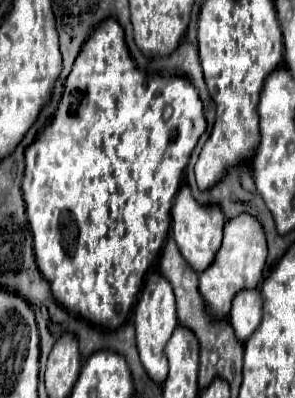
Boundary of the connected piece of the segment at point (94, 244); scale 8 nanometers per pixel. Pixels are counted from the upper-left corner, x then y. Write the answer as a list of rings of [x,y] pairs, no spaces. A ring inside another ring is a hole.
[[[109,17],[83,43],[81,53],[77,55],[75,65],[65,81],[63,99],[61,99],[61,105],[59,105],[53,121],[43,129],[43,133],[35,139],[35,143],[31,143],[25,151],[23,197],[25,197],[29,227],[33,233],[33,249],[35,249],[37,267],[39,267],[41,275],[49,281],[55,301],[59,301],[59,305],[63,305],[67,311],[81,315],[85,321],[93,323],[95,327],[117,329],[127,321],[129,311],[131,311],[131,307],[137,299],[137,293],[141,289],[141,283],[145,279],[145,273],[151,267],[151,263],[159,257],[159,253],[165,245],[169,225],[171,225],[169,213],[171,213],[173,199],[181,187],[181,177],[183,177],[183,171],[189,163],[191,151],[195,149],[195,145],[207,125],[205,115],[203,115],[203,103],[197,95],[197,89],[187,79],[167,77],[167,81],[151,81],[151,85],[145,85],[145,83],[147,83],[145,73],[137,69],[135,61],[131,59],[131,55],[127,51],[123,27],[119,25],[119,21],[115,21],[115,17]]]

